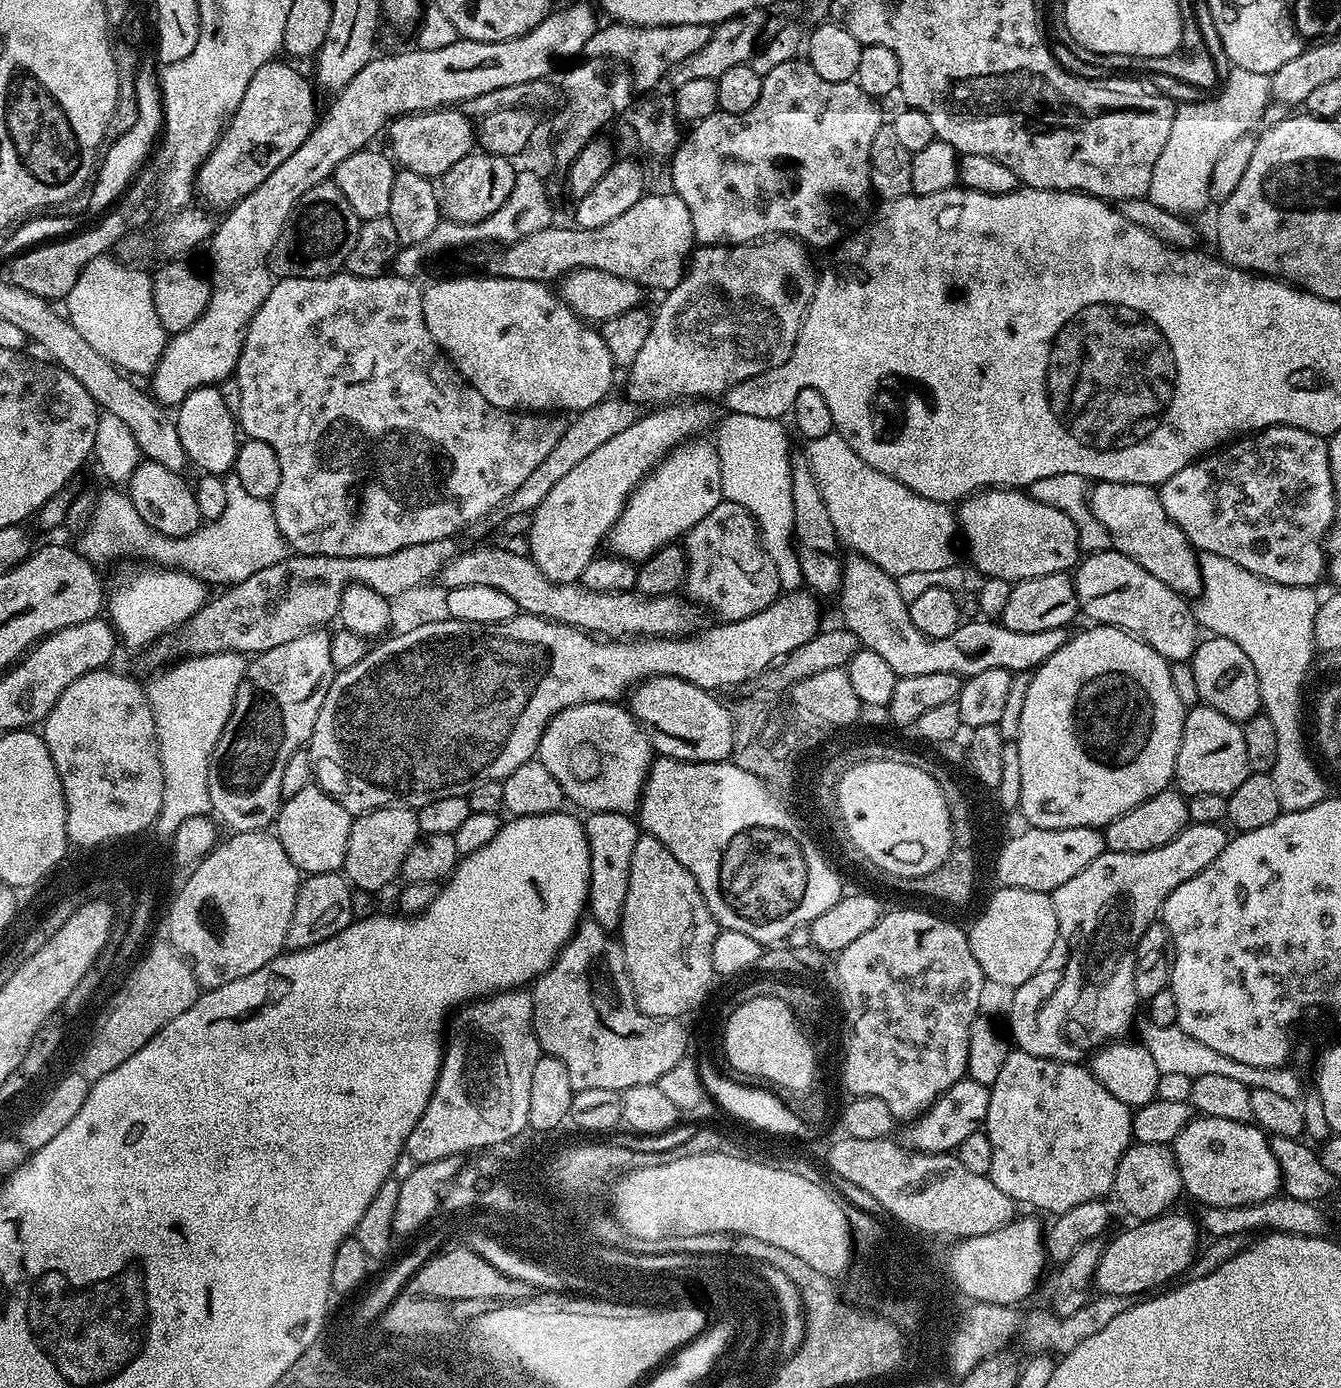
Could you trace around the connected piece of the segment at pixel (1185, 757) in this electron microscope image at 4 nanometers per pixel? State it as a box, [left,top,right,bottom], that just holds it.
[1175,702,1249,798]

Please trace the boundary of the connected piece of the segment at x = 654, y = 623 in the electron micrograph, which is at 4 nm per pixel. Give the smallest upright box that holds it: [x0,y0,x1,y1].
[442,548,697,640]

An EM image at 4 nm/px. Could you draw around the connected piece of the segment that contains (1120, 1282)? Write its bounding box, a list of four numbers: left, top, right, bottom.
[1094,1214,1198,1298]

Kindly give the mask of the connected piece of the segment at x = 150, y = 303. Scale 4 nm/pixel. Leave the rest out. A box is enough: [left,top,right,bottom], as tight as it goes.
[66,254,170,378]

